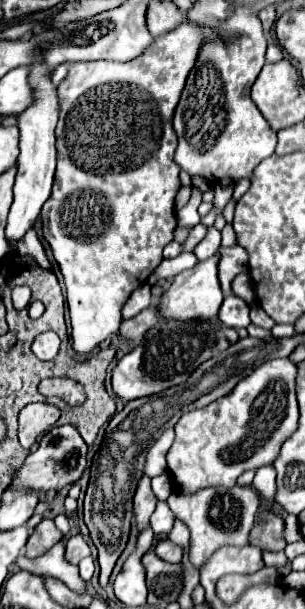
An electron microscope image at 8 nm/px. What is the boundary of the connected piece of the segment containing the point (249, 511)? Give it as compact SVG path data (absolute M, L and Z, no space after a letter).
M233 486L233 488L203 488L201 492L177 492L169 496L169 508L175 516L187 524L191 532L191 552L189 558L193 564L201 564L209 558L217 548L235 544L247 546L249 530L255 522L255 514L261 508L261 496L253 492L251 486Z

